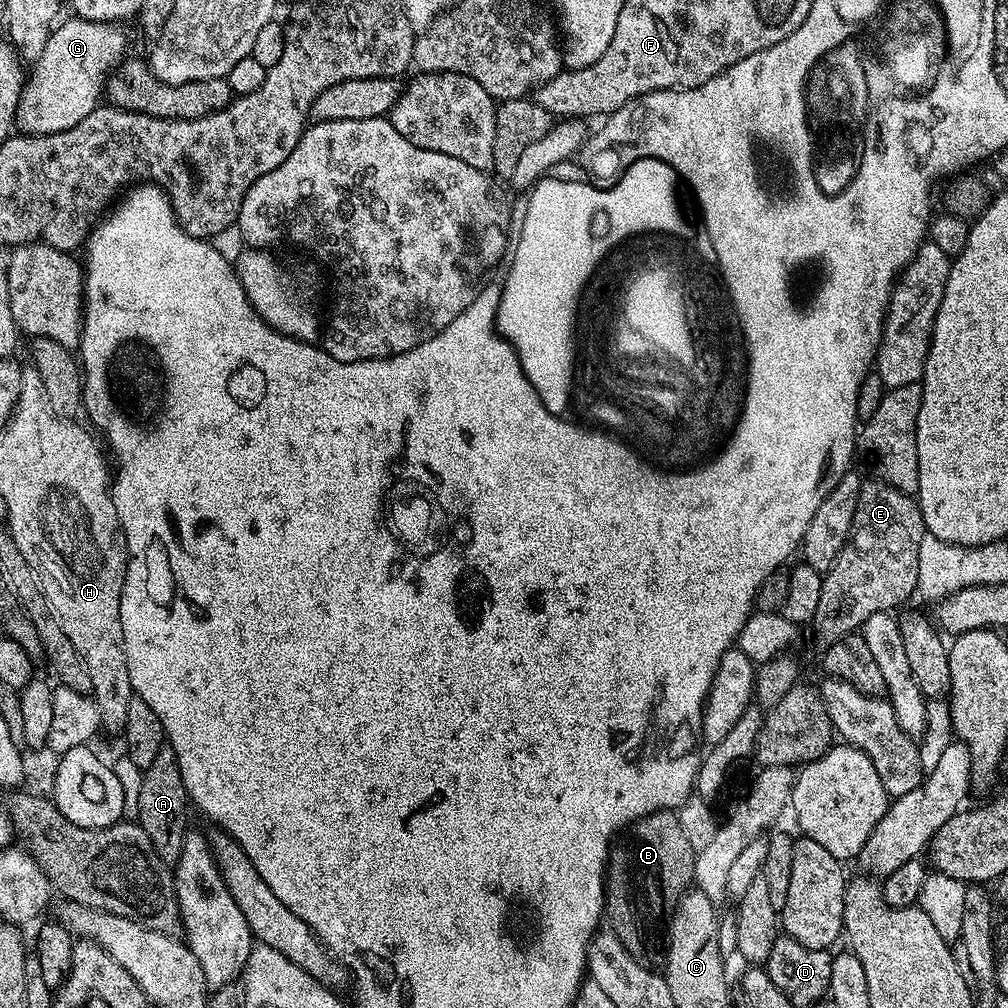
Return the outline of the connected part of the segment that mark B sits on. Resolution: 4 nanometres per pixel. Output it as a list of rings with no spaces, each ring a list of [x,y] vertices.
[[[672,810],[629,824],[609,851],[606,920],[622,946],[646,968],[660,970],[668,962],[668,930],[680,899],[693,887],[696,854]]]

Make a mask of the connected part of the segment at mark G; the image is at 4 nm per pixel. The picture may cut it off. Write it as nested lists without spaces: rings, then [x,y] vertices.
[[[71,19],[53,27],[42,54],[31,65],[30,75],[20,93],[20,105],[16,107],[14,124],[21,133],[49,136],[78,126],[78,122],[101,103],[110,73],[125,59],[124,47],[128,40],[119,23]]]

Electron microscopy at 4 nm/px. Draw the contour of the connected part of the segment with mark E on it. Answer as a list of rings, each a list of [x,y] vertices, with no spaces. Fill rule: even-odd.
[[[865,479],[861,483],[848,541],[845,542],[843,550],[840,551],[831,568],[823,573],[822,595],[811,623],[811,627],[816,628],[817,634],[820,635],[816,640],[817,649],[820,650],[830,647],[838,637],[860,630],[872,614],[891,613],[899,604],[906,603],[916,592],[918,546],[922,546],[922,538],[926,534],[920,505],[909,493],[890,486],[885,480],[871,479]]]

